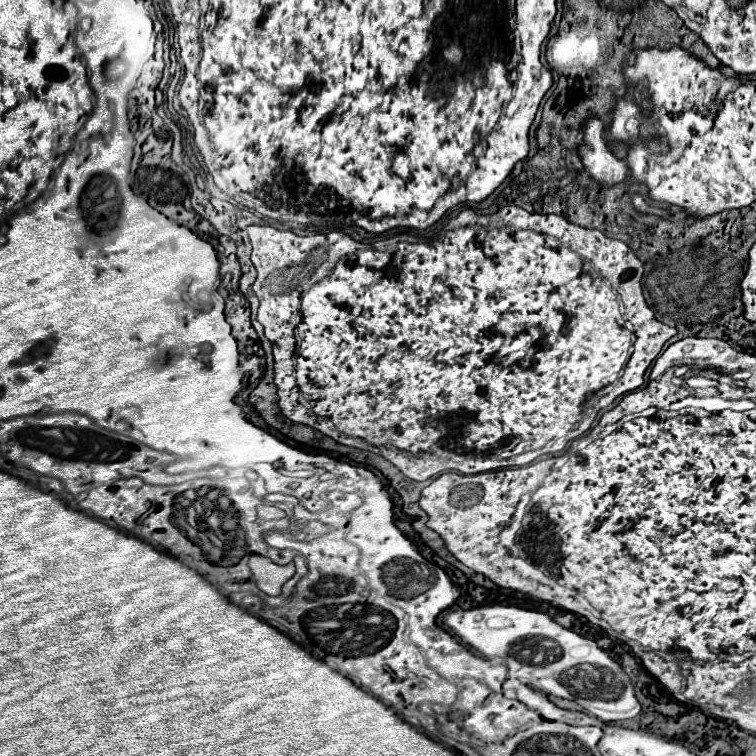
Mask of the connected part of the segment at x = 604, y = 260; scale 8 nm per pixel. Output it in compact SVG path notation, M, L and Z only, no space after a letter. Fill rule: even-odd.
M506 205L492 215L480 215L472 209L466 209L458 217L450 219L444 229L438 231L432 239L408 241L406 235L399 233L390 238L379 239L372 245L358 243L341 230L332 230L327 234L313 232L301 237L292 231L282 231L270 225L250 225L248 237L252 243L252 263L258 271L252 291L260 299L258 321L262 323L266 337L274 345L274 355L276 355L274 383L278 387L278 405L282 409L282 415L294 423L308 425L332 437L338 443L342 443L342 437L346 435L348 447L360 449L360 439L364 439L368 445L374 447L398 449L392 451L390 463L396 465L412 481L426 481L444 471L458 469L460 467L458 463L446 459L464 457L466 453L496 453L496 457L504 457L504 459L516 457L516 453L520 453L526 455L524 465L528 465L542 455L564 451L572 443L572 439L582 437L592 427L596 413L600 413L600 409L606 409L608 405L614 403L616 397L630 393L644 383L644 371L658 357L664 343L672 335L676 335L676 329L658 323L654 319L652 309L646 305L640 287L644 265L632 253L632 249L622 241L608 239L604 233L596 229L584 229L572 225L560 215L536 215L516 205ZM556 383L568 383L572 391Z

